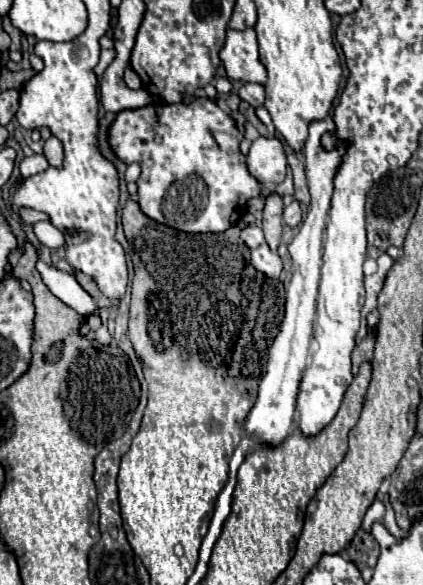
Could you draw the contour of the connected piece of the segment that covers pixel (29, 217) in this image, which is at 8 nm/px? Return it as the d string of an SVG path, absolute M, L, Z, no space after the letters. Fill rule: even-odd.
M22 207L18 213L20 213L20 217L22 217L26 223L30 223L30 225L34 225L34 223L38 223L38 221L50 221L50 217L48 217L46 213L40 213L40 211L36 211L36 209Z

